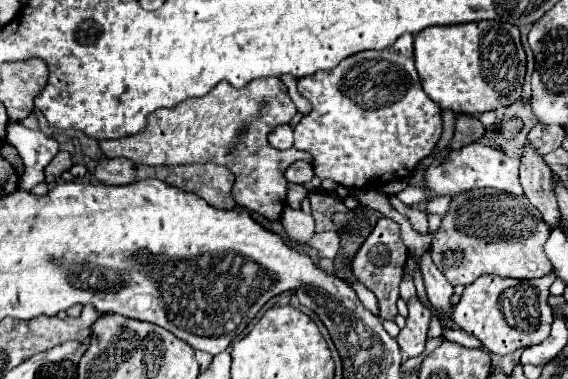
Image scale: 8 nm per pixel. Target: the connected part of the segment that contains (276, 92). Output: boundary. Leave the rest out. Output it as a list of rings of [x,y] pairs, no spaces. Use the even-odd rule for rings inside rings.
[[[259,78],[247,84],[243,90],[235,90],[229,84],[217,84],[207,96],[201,100],[187,100],[179,104],[179,108],[167,110],[155,110],[147,116],[147,126],[127,138],[119,140],[107,140],[99,142],[99,148],[105,158],[127,158],[135,164],[145,164],[145,166],[175,166],[175,164],[221,164],[227,166],[235,174],[235,188],[233,188],[233,198],[237,206],[253,210],[263,214],[269,220],[279,220],[285,208],[285,192],[287,192],[287,180],[285,180],[285,168],[293,164],[295,160],[301,160],[301,152],[281,152],[275,150],[267,136],[281,124],[289,124],[293,116],[297,114],[295,104],[287,96],[287,88],[283,86],[281,80],[275,78]]]

